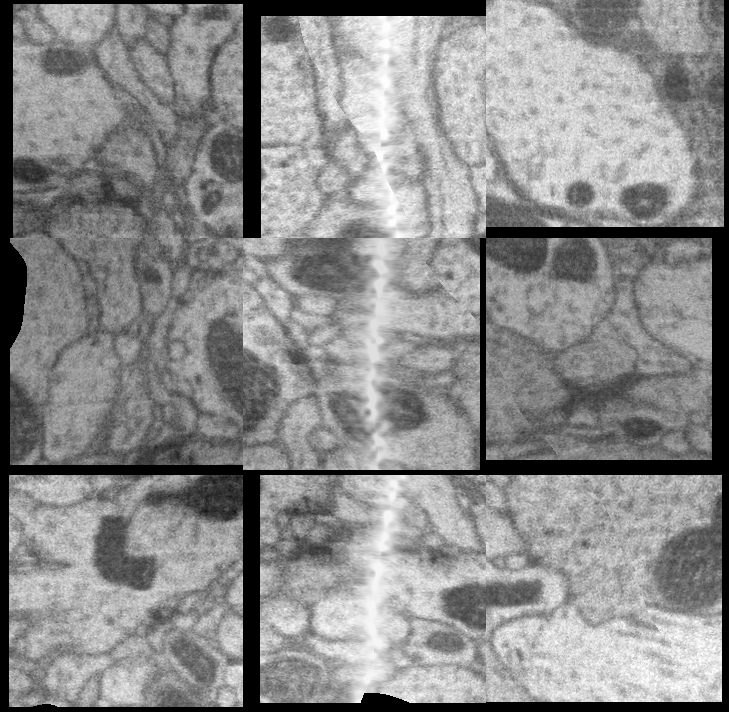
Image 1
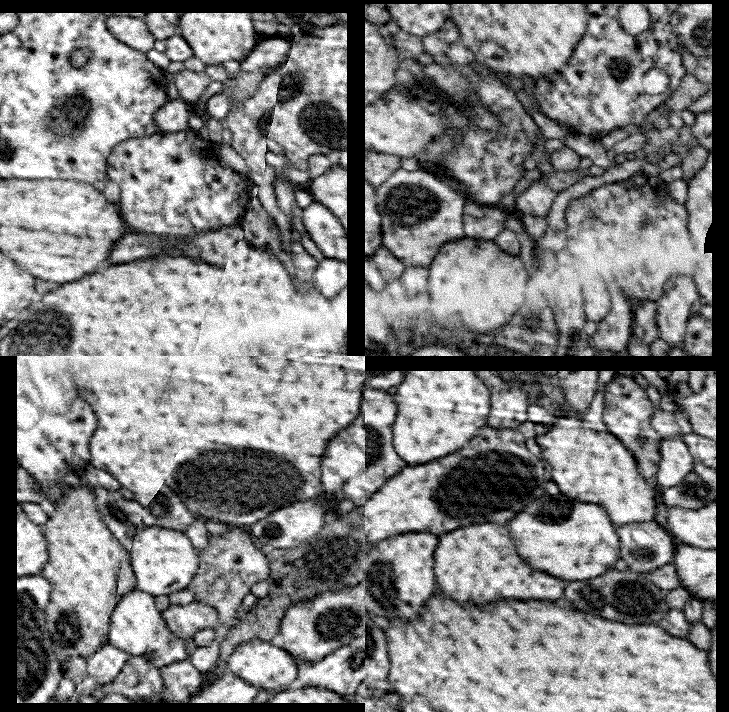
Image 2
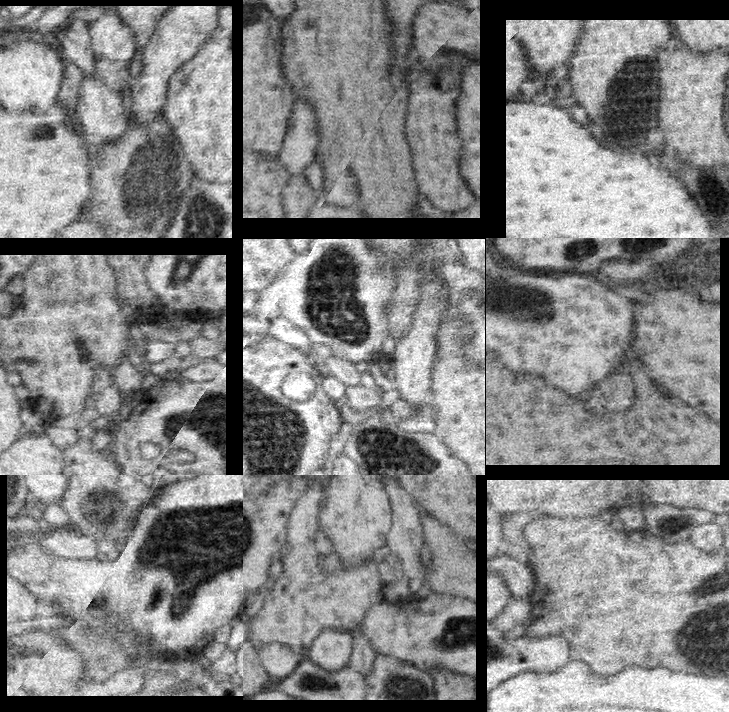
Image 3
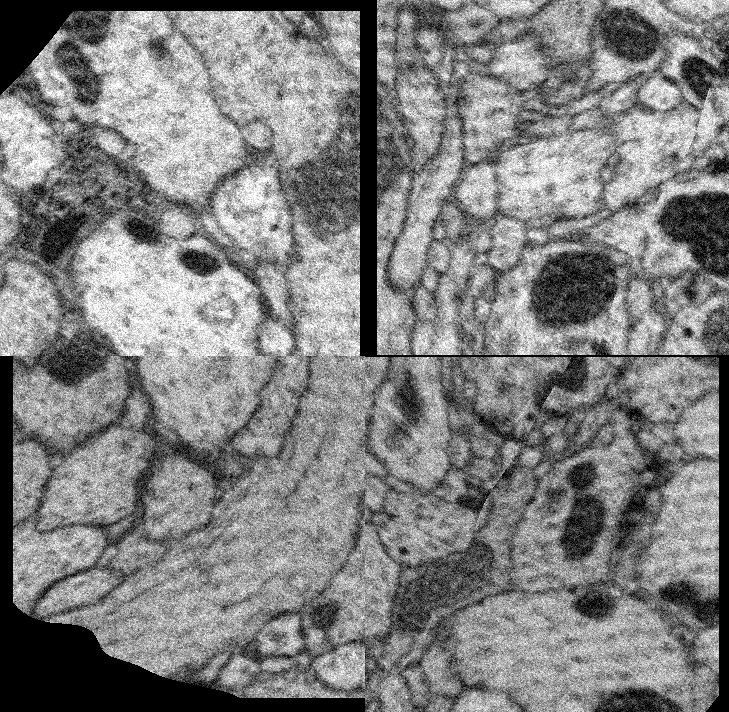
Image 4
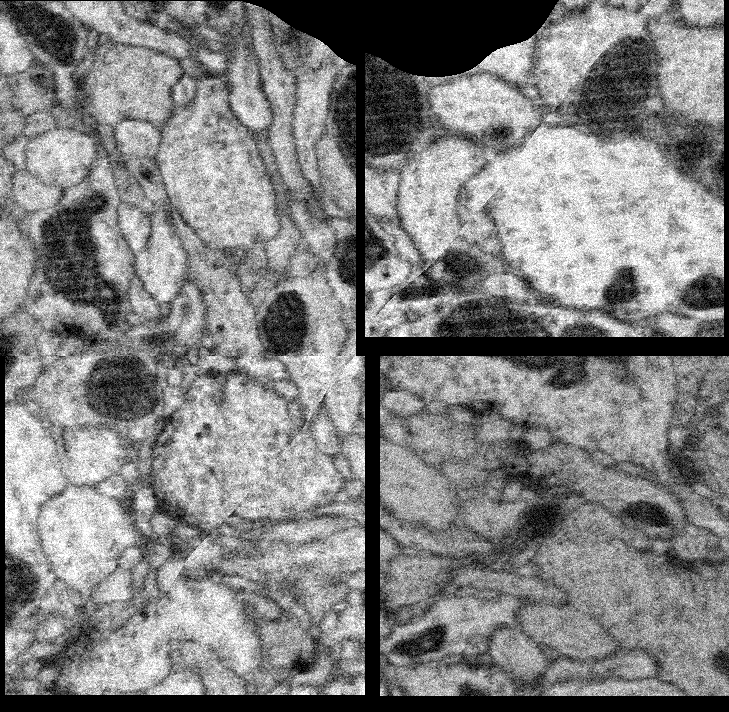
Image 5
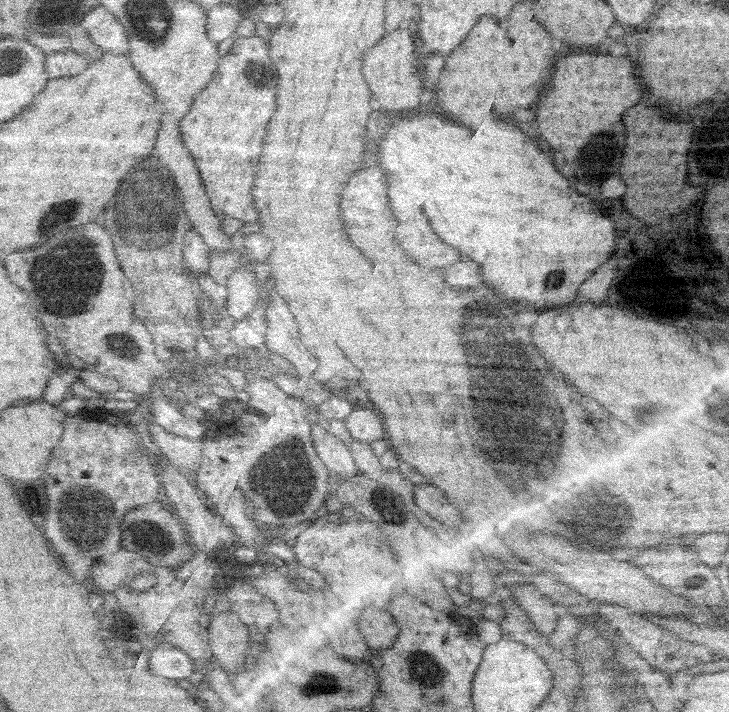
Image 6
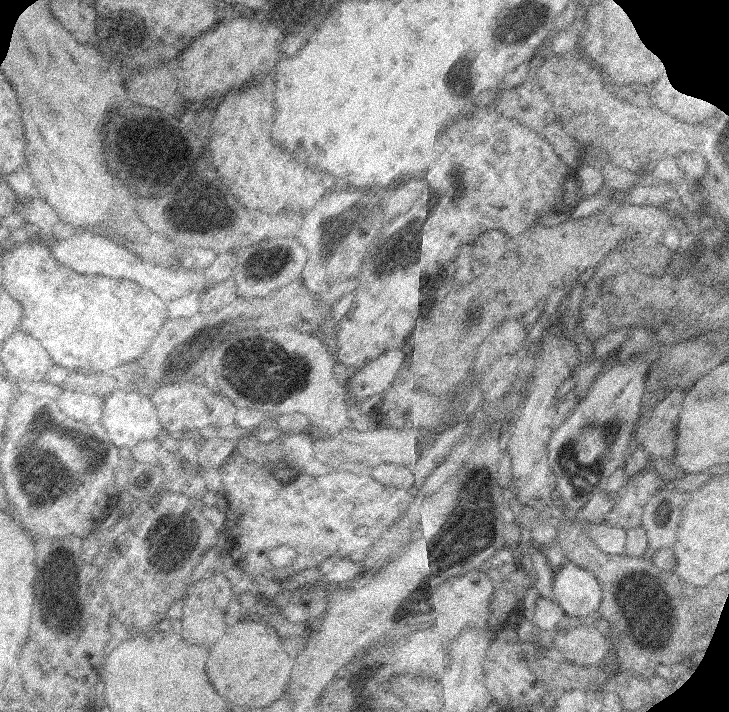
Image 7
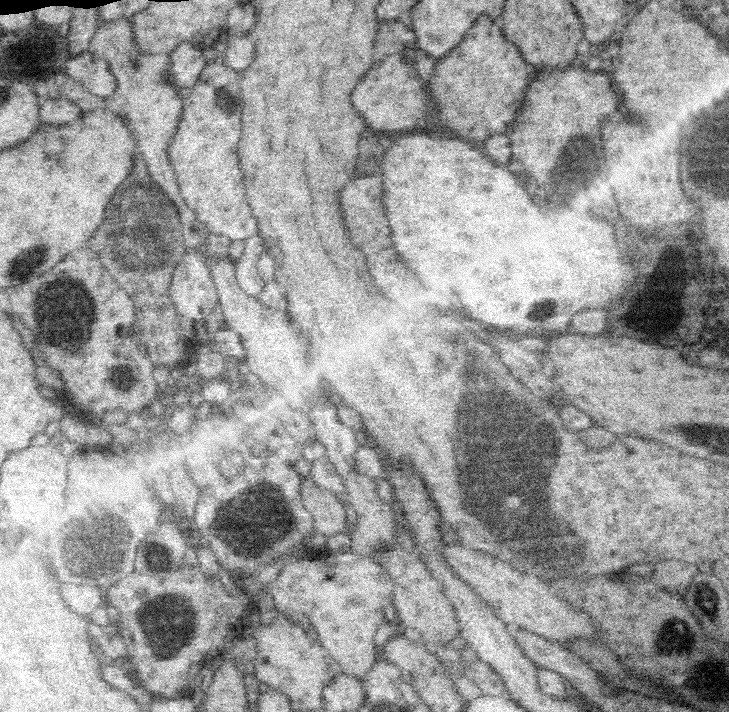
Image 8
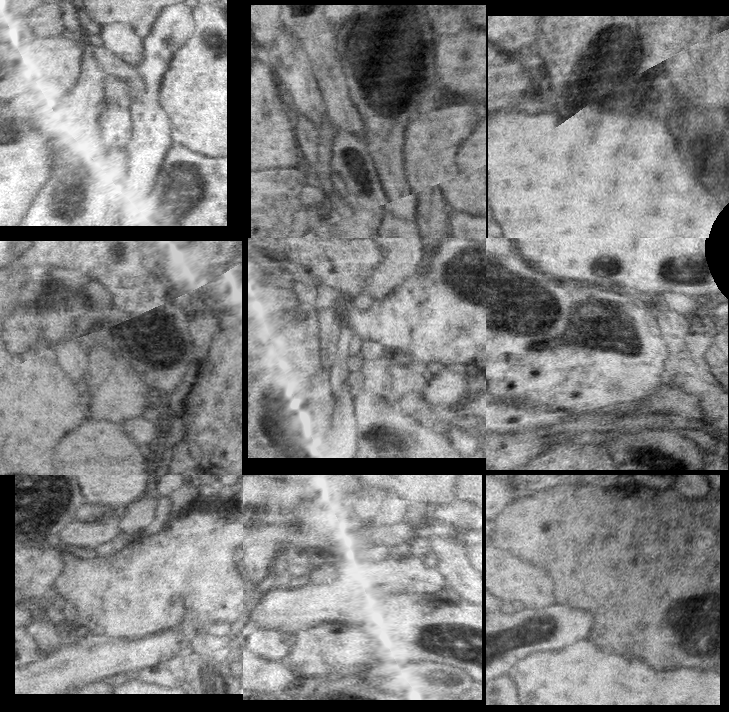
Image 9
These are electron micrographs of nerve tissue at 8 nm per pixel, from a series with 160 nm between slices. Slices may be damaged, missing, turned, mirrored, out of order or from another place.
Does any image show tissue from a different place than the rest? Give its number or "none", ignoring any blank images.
2

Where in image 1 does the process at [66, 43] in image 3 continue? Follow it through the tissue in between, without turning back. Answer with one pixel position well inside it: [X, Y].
[132, 16]

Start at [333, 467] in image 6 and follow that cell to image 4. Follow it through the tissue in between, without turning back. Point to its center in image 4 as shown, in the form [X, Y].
[509, 241]

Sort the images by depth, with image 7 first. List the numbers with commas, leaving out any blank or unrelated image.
7, 5, 9, 1, 3, 4, 8, 6

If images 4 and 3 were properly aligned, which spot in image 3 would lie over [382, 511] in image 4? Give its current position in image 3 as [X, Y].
[267, 197]

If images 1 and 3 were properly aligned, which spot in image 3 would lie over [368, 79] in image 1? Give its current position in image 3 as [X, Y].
[340, 98]

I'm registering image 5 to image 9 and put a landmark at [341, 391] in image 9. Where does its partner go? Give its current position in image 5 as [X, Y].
[344, 448]

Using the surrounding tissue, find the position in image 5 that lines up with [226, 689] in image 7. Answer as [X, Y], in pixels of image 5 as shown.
[49, 536]

